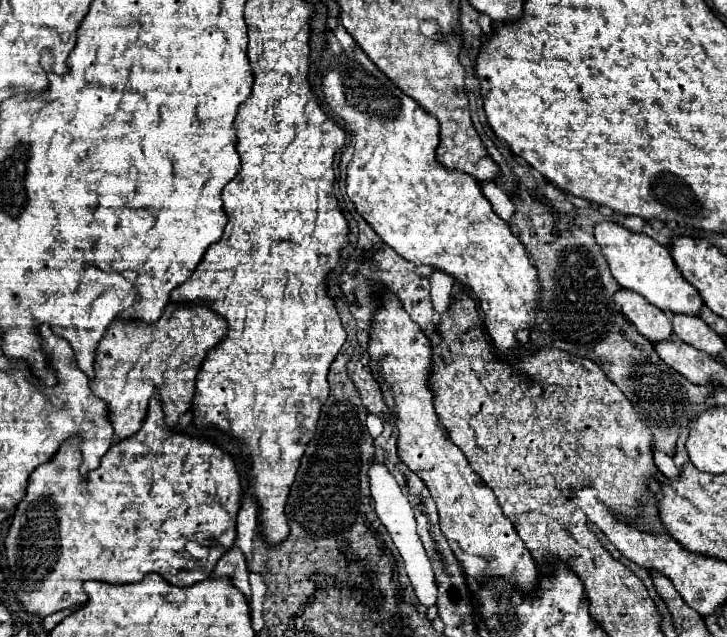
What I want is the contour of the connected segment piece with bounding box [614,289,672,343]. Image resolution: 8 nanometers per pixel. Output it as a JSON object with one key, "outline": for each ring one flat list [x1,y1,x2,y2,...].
{"outline":[[620,289,614,295,616,307,626,315,626,319,648,339,648,341,664,341,672,335,672,325,670,317,662,313,658,307,650,305,642,295,630,291,630,289]]}

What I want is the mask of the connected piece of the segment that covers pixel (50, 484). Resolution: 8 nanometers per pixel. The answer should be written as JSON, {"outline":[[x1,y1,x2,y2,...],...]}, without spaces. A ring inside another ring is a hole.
{"outline":[[154,395,152,401,150,401,150,407,148,407,148,415,140,427,140,431,136,435,132,435,130,439,124,439,120,443,114,443,108,453,102,457,102,463,96,471,90,471,88,475,88,483,82,481,80,477,80,467,82,463,82,455,80,455,80,449,78,449,78,441,76,439,70,439,66,441,60,451,44,465,40,465,28,479,28,493,26,493,26,499,18,505,16,513,14,513,14,519,12,519,12,525,10,525,10,531,8,531,8,537,4,541,4,547,6,547,6,555,4,555,4,565,2,565,2,573,4,573,4,581,10,581,14,583,14,595,16,595,16,601,18,605,26,611,26,613,32,613,32,615,38,615,38,617,46,617,46,615,52,615,56,611,62,611,62,609,74,609,74,607,80,607,88,601,82,585,84,581,88,579,98,579,98,581,106,581,106,583,112,583,112,585,124,585,124,583,138,583,144,575,148,573,158,573,162,575,170,585,176,585,176,587,190,587,194,583,200,583,204,579,210,577,210,573,214,571,218,559,228,551,232,549,234,541,236,541,236,517,238,517,238,509,240,509,240,499,242,499,242,477,238,473,238,467,234,463,234,459,224,453,222,449,218,449,216,445,210,445,208,441,202,441,202,439,196,439,196,437,188,437,188,435,182,435,182,433,174,433,170,429,166,429,164,425,164,413,162,413,162,403,160,399],[188,541,196,541,200,545,204,545,208,549,208,557,198,561,194,559,188,551,186,551,186,543]]}

